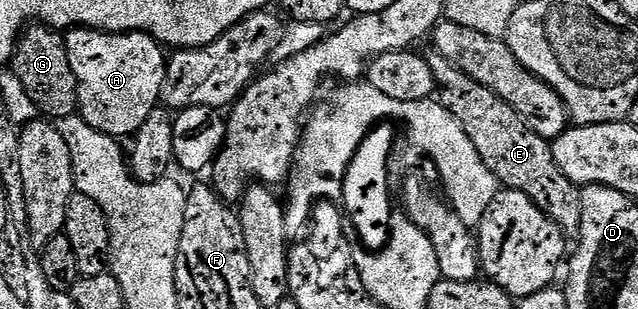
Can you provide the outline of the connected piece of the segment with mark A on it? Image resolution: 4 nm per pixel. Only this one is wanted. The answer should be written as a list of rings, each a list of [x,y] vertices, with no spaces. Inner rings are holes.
[[[74,28],[64,36],[64,49],[70,58],[70,70],[74,70],[74,78],[76,79],[76,103],[78,105],[78,114],[94,130],[104,135],[110,135],[115,138],[132,138],[136,131],[150,117],[150,112],[157,108],[161,103],[160,91],[164,85],[164,69],[166,67],[165,49],[158,43],[153,36],[148,36],[144,32],[100,32],[96,28]]]

